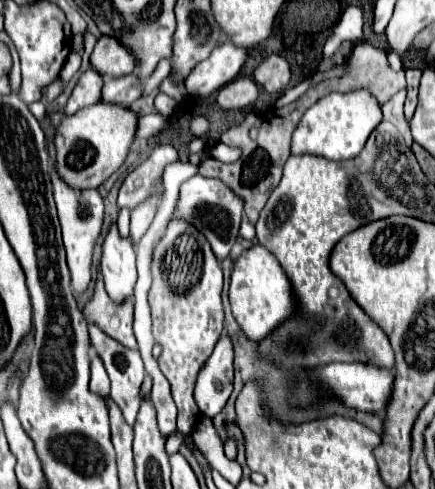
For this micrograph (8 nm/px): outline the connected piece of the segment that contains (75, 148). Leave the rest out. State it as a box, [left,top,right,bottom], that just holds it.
[56,103,138,189]

